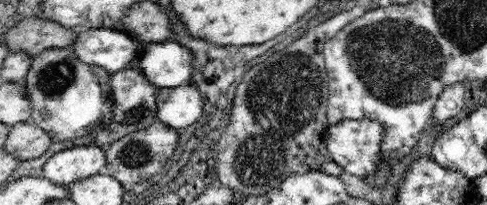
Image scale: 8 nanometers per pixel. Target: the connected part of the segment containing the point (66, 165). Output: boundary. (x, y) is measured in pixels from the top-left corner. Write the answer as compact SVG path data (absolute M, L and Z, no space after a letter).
M97 144L83 145L53 154L43 164L40 176L55 184L68 186L76 180L103 172L106 164L107 156L101 147Z

